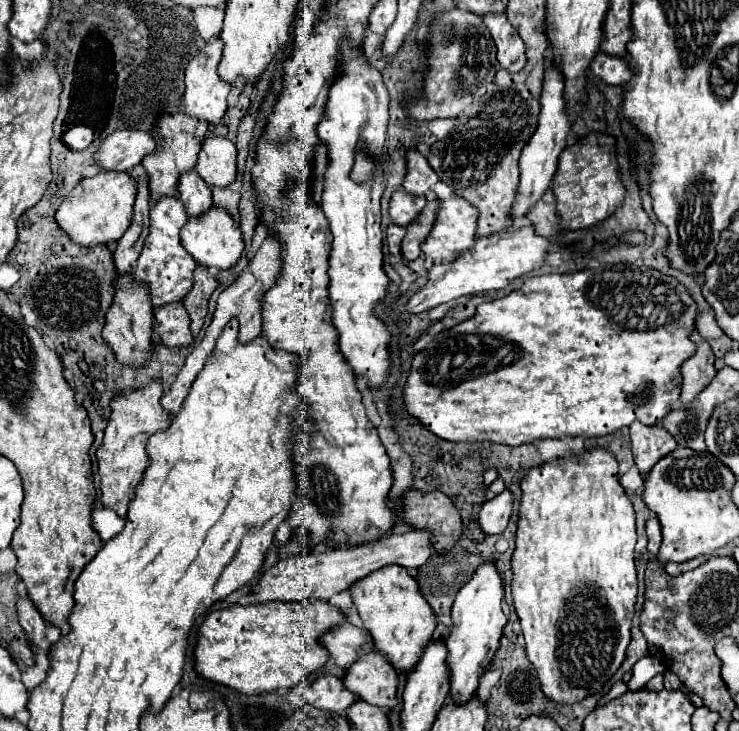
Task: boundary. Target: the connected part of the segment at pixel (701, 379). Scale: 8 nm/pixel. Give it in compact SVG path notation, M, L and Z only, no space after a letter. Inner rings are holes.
M694 330L692 340L696 342L696 354L692 358L688 358L688 362L684 362L682 366L682 406L688 406L692 402L692 398L696 398L696 394L700 390L704 390L704 386L708 386L708 382L714 378L716 370L714 370L714 354L710 344L698 334L698 330Z

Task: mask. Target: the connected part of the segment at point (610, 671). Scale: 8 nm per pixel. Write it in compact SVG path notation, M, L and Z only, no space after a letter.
M602 446L590 448L580 456L564 456L564 458L556 458L554 462L544 462L540 466L534 466L522 478L520 488L522 488L522 500L518 510L516 548L512 552L510 568L512 568L512 598L514 598L514 608L522 626L522 636L526 640L526 654L528 654L528 660L534 664L538 678L542 682L542 690L544 694L548 694L548 698L552 698L554 702L578 702L580 698L586 698L588 694L596 694L602 690L604 682L608 682L614 676L614 672L620 668L626 656L626 648L630 644L630 622L634 616L636 592L638 592L636 568L634 568L634 544L636 544L634 508L618 480L616 458Z

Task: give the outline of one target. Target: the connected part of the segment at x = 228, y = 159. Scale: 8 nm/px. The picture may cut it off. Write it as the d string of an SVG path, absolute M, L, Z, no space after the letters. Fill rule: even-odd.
M222 136L204 138L194 168L208 186L232 184L236 178L236 146Z

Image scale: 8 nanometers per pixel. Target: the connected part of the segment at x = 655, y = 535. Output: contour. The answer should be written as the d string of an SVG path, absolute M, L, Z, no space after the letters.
M650 516L646 522L646 534L648 534L648 550L650 554L656 554L662 542L662 530L660 530L660 522L656 516Z

